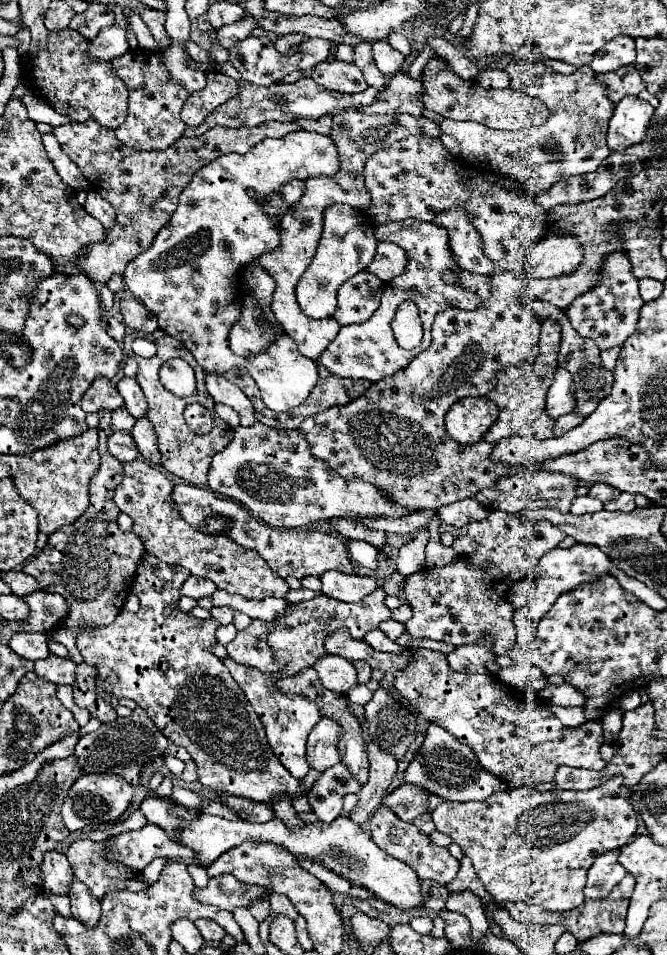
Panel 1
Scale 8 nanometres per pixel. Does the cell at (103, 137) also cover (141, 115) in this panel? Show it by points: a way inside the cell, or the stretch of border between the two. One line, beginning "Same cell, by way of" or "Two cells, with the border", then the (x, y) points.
Two cells, with the border (115, 130), (117, 139), (123, 145), (147, 151), (165, 150), (177, 139), (184, 136)

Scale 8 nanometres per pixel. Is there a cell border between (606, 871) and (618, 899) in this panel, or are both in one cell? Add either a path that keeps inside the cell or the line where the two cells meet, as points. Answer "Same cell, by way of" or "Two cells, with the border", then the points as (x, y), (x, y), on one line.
Two cells, with the border (586, 898), (602, 899), (608, 897), (610, 895), (610, 892), (613, 890), (613, 887), (620, 883)

